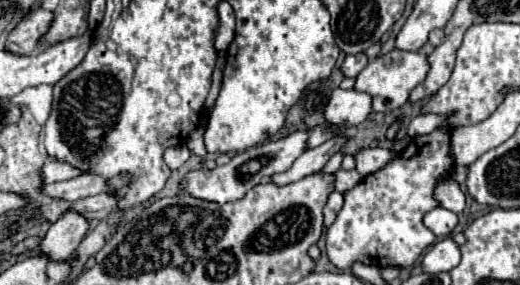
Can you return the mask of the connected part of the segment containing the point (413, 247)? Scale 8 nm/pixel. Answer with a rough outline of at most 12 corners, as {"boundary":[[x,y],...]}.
{"boundary":[[434,131],[344,193],[326,231],[338,269],[412,267],[452,169]]}

